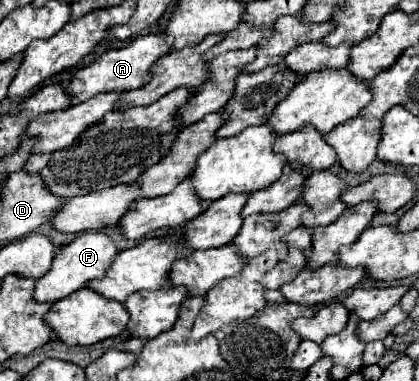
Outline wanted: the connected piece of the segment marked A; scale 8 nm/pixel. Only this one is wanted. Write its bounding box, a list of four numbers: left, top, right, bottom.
[64,34,172,102]

